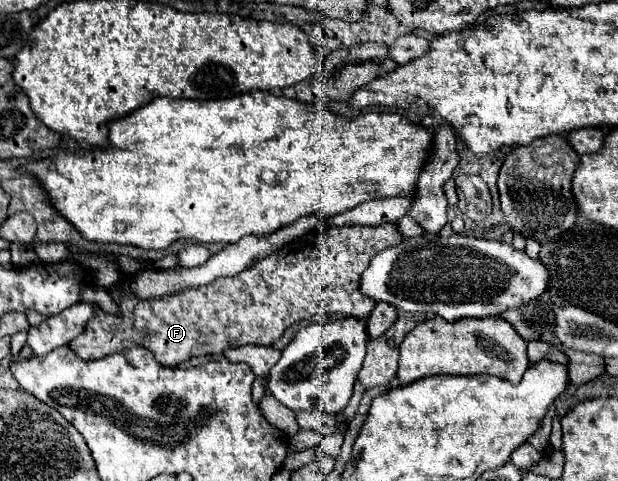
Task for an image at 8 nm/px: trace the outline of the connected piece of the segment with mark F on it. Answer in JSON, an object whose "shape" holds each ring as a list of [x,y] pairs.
{"shape":[[[395,224],[341,226],[307,232],[279,252],[259,260],[231,278],[183,290],[159,300],[125,296],[119,300],[123,316],[99,310],[87,328],[69,344],[83,360],[105,358],[131,346],[145,346],[165,366],[177,366],[193,356],[217,354],[245,344],[275,344],[285,328],[315,314],[343,314],[365,320],[375,308],[373,300],[359,294],[359,276],[383,248],[403,240]]]}

